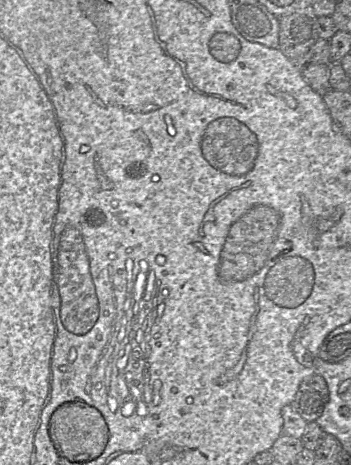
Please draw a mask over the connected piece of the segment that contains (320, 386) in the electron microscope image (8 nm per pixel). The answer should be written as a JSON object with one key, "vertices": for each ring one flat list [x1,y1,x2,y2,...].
{"vertices":[[316,373,302,380,290,405,309,423,315,422,323,414,327,402,327,383]]}

